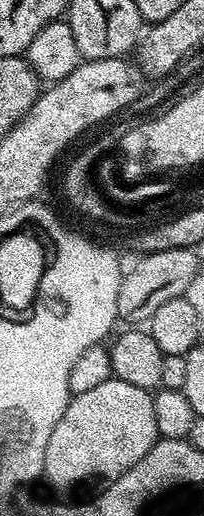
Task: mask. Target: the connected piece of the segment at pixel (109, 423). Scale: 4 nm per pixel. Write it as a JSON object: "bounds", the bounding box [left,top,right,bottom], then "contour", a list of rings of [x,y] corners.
{"bounds":[43,379,159,492],"contour":[[[108,379],[78,396],[76,393],[55,430],[51,430],[51,442],[47,442],[45,451],[43,480],[61,492],[69,492],[88,480],[118,480],[135,466],[135,462],[144,458],[159,439],[153,392],[131,386],[131,382]]]}

